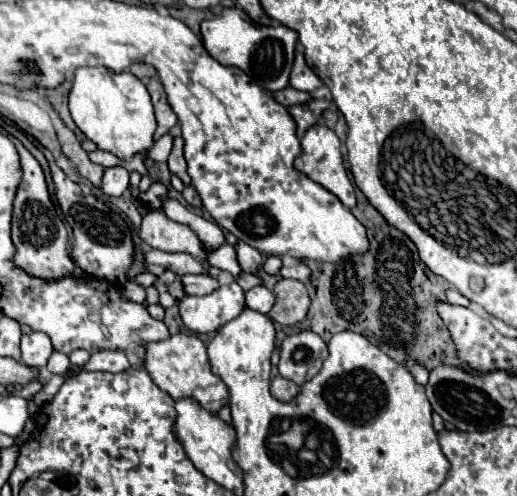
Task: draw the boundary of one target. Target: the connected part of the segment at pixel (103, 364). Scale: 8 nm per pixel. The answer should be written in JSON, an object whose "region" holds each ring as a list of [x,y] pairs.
{"region":[[[97,351],[83,367],[85,371],[107,371],[107,373],[121,373],[129,369],[127,355],[123,351]]]}

